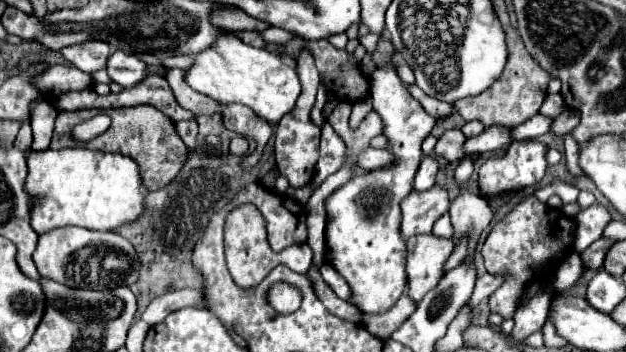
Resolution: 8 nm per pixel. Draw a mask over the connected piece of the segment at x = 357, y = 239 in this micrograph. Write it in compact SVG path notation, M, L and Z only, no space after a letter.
M395 66L371 74L371 98L373 110L383 120L383 136L387 138L387 150L393 154L393 164L353 176L325 200L325 264L333 266L349 284L349 304L363 314L383 314L407 288L407 244L399 232L401 200L411 192L415 172L423 160L421 142L431 134L435 118L425 114L419 102L409 96Z

